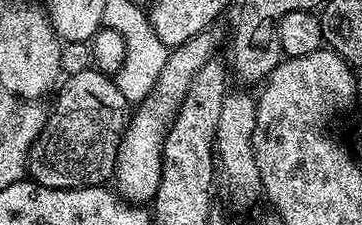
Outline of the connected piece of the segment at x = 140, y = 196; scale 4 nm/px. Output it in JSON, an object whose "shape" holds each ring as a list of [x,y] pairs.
{"shape":[[[214,23],[208,29],[199,31],[199,35],[191,35],[187,43],[172,46],[167,55],[167,63],[163,63],[163,71],[159,71],[159,79],[155,79],[155,87],[151,87],[149,94],[132,110],[119,147],[115,174],[116,192],[126,201],[149,203],[159,191],[161,152],[165,146],[165,134],[168,133],[187,95],[187,87],[191,87],[191,79],[195,79],[195,74],[199,72],[199,67],[203,67],[220,54],[217,53],[221,49],[219,26],[220,24]]]}

